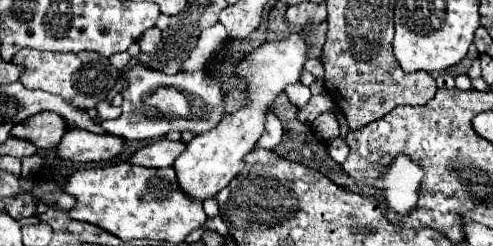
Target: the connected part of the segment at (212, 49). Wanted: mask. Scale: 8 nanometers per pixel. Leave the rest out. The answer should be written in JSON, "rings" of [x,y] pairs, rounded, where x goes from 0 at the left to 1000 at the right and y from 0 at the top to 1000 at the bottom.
{"rings":[[[444,89],[428,114],[420,114],[416,130],[408,130],[404,163],[400,163],[400,187],[383,211],[379,244],[371,252],[367,293],[412,285],[416,260],[452,195],[456,163],[460,163],[460,130],[456,130],[456,106],[448,106]]]}

